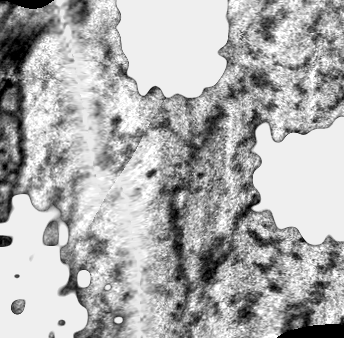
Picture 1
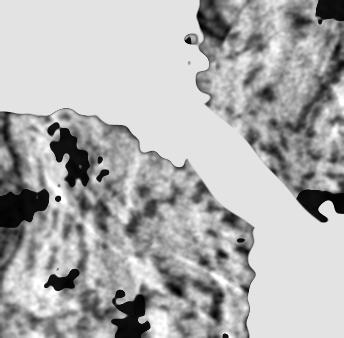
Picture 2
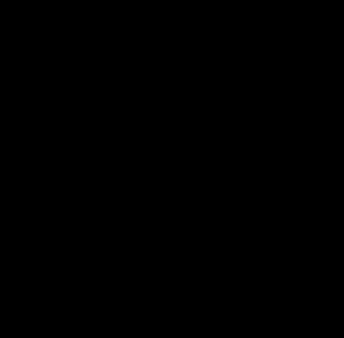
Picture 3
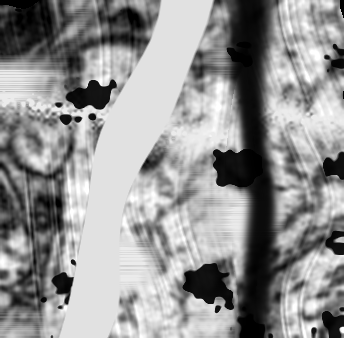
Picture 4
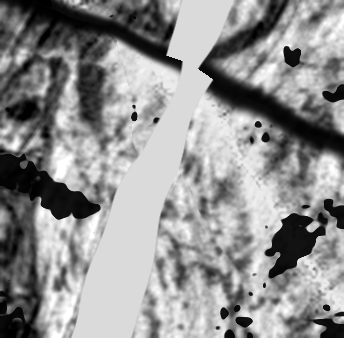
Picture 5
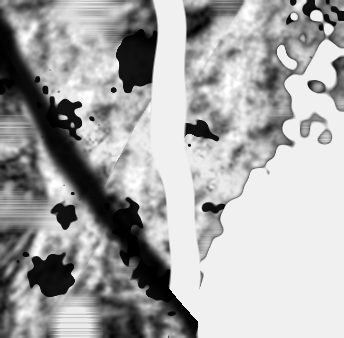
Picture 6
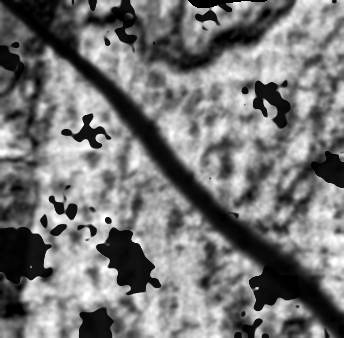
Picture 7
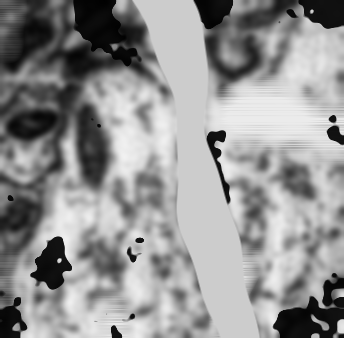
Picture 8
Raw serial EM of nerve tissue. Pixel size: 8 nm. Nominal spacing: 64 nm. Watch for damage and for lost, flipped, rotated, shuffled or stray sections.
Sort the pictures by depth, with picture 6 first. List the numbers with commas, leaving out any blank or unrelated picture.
6, 1, 2, 7, 5, 4, 8

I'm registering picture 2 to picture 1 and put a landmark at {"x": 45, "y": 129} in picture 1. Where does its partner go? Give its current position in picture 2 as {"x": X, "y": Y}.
{"x": 27, "y": 124}

